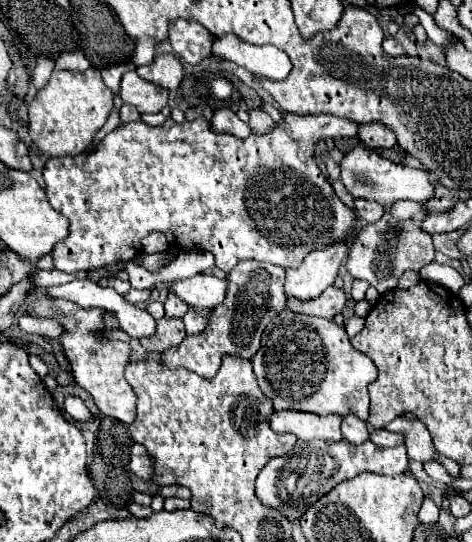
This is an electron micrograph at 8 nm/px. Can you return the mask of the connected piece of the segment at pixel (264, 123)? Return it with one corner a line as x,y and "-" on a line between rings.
250,110
250,122
248,122
252,134
256,136
264,136
264,134
270,134
274,130
274,122
270,116
266,116
266,112
262,110

